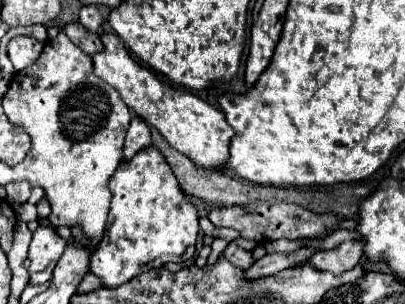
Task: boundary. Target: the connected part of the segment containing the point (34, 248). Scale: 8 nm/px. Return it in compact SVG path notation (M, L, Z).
M39 224L39 228L33 232L33 240L29 244L29 284L45 284L53 276L53 268L57 260L61 258L65 248L65 240L57 236L55 228Z

